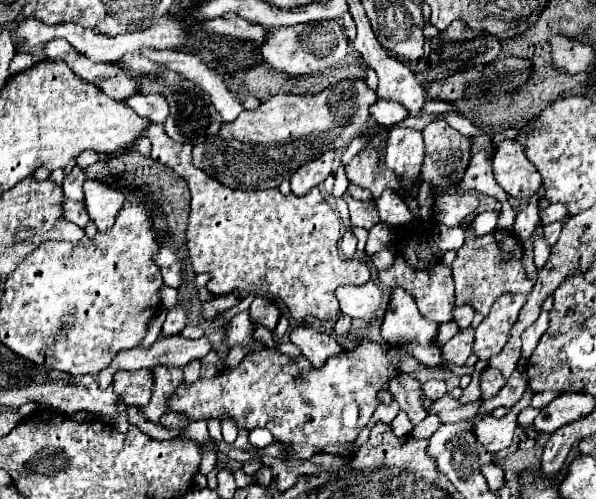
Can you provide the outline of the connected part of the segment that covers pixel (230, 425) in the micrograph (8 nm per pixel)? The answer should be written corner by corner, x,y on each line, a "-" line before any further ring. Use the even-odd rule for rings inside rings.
227,418
221,422
221,430
223,430
223,440
225,442
233,442
237,438
237,426
235,426
235,420

